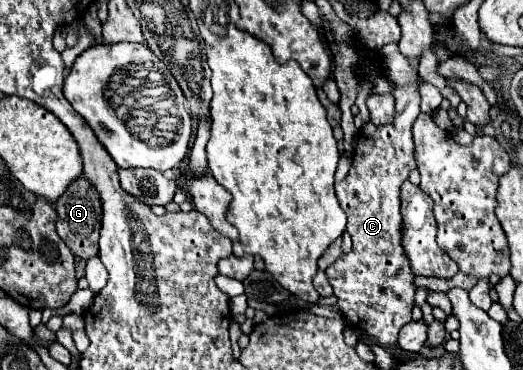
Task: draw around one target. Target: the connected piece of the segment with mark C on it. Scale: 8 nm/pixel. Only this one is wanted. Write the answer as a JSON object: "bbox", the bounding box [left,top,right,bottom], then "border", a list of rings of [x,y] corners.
{"bbox":[326,83,420,345],"border":[[[392,83],[392,95],[396,99],[394,121],[372,127],[374,131],[370,131],[370,123],[358,129],[352,167],[348,175],[334,185],[336,197],[348,215],[346,231],[352,237],[352,251],[340,255],[326,269],[344,319],[354,329],[378,339],[382,345],[396,345],[398,331],[410,323],[416,293],[416,287],[412,285],[414,275],[400,243],[400,185],[416,167],[412,157],[412,123],[420,113],[418,83]]]}

